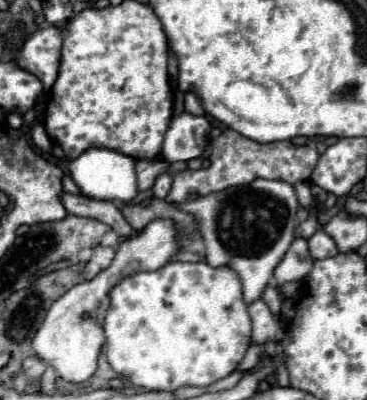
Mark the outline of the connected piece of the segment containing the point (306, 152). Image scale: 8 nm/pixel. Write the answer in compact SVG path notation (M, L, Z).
M226 128L214 142L210 154L210 166L200 170L184 170L172 176L172 188L166 196L166 202L186 202L190 194L208 196L230 186L246 186L254 182L254 178L270 178L270 180L284 180L290 184L306 182L318 162L320 154L314 144L296 146L292 142L270 142L258 144L250 138L244 138L236 130Z

